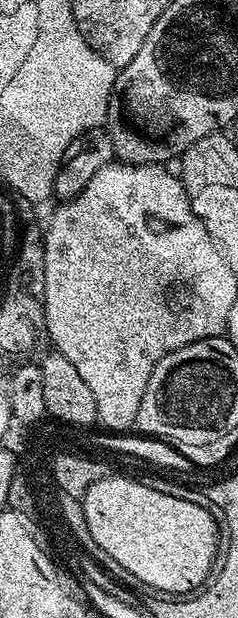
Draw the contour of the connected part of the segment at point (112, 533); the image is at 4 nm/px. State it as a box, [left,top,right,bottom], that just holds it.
[82,476,218,596]

